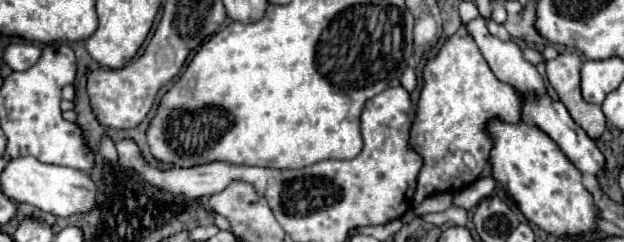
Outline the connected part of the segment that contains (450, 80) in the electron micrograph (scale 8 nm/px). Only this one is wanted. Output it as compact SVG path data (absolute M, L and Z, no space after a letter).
M465 20L461 28L445 40L441 50L435 58L429 58L423 68L423 88L417 102L417 114L409 132L409 144L413 150L423 158L423 168L417 176L417 190L413 194L413 206L417 208L427 196L435 192L457 192L477 180L483 166L489 162L489 150L493 142L489 140L485 126L491 118L503 118L505 122L519 122L521 120L521 104L523 98L505 82L499 82L491 68L487 66L485 58L481 56L475 40L469 32L465 32Z

